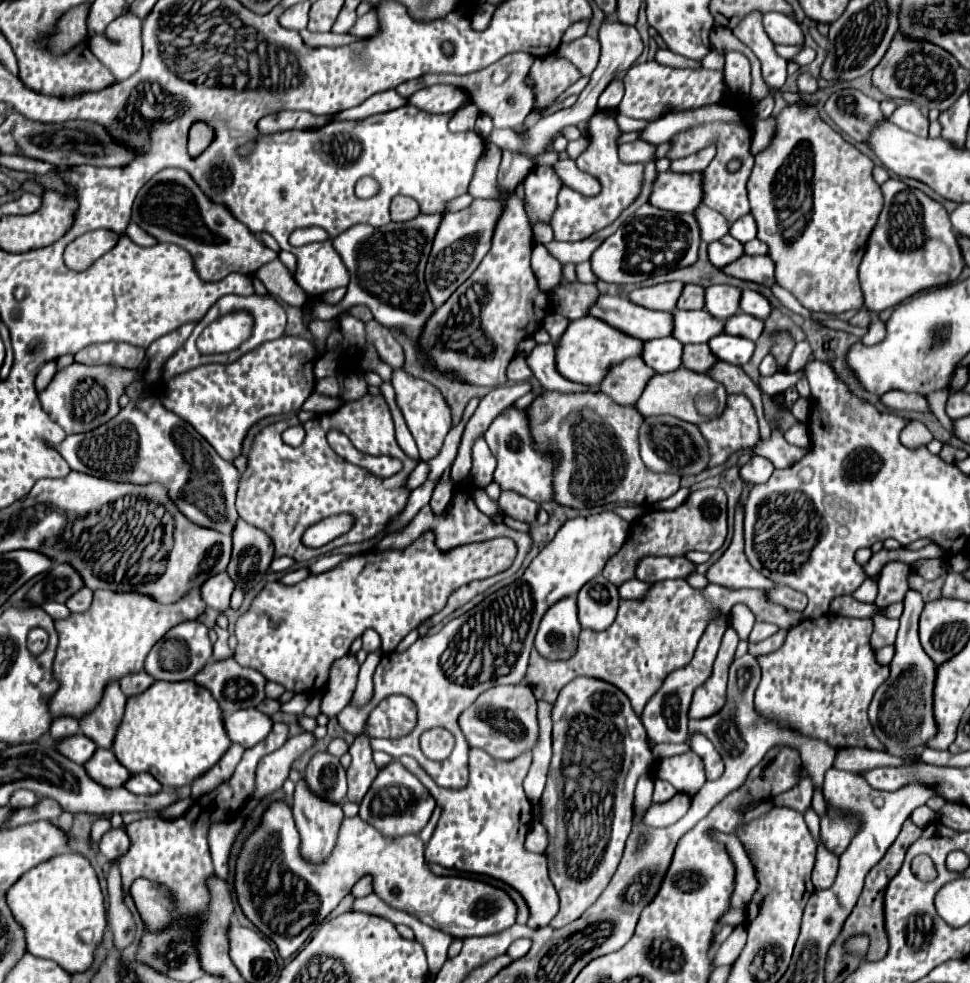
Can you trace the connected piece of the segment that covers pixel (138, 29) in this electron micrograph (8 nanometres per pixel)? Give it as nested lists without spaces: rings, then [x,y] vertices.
[[[125,13],[112,21],[102,33],[90,37],[92,53],[114,73],[118,81],[138,71],[142,61],[142,21]]]

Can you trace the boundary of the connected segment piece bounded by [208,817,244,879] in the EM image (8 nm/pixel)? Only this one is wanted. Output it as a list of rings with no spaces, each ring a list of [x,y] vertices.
[[[238,817],[228,823],[216,823],[210,825],[208,831],[208,841],[210,841],[210,855],[214,863],[214,871],[220,879],[228,879],[228,855],[230,855],[230,845],[236,839],[238,829],[242,827],[244,819]]]

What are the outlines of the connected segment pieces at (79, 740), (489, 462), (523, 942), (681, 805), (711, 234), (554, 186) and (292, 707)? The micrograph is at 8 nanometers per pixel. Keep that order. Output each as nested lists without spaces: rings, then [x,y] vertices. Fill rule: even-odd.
[[[78,733],[78,735],[72,735],[70,739],[60,739],[58,743],[54,743],[56,751],[70,757],[70,761],[78,763],[78,765],[84,765],[96,751],[96,743],[90,741],[86,735]]]
[[[478,437],[472,445],[472,471],[470,479],[478,487],[488,487],[492,483],[492,473],[496,469],[496,457],[486,445],[484,437]]]
[[[518,939],[518,941],[514,941],[510,947],[508,947],[508,955],[512,957],[512,959],[520,959],[520,957],[524,957],[528,951],[530,951],[530,947],[532,947],[532,941],[530,939]]]
[[[676,793],[666,803],[650,805],[648,819],[644,817],[644,823],[650,825],[650,827],[668,827],[668,825],[674,825],[690,809],[690,799],[692,797],[686,795],[686,793]]]
[[[700,205],[692,215],[696,215],[698,227],[702,231],[702,241],[706,241],[706,243],[722,239],[730,229],[728,221],[718,211],[712,211],[706,205]]]
[[[536,165],[530,175],[524,179],[524,207],[530,219],[530,225],[550,223],[550,215],[554,215],[556,195],[562,187],[552,165]]]
[[[294,695],[288,703],[282,703],[280,705],[280,711],[282,713],[294,713],[294,715],[300,715],[304,711],[304,707],[308,705],[310,697],[308,695]]]

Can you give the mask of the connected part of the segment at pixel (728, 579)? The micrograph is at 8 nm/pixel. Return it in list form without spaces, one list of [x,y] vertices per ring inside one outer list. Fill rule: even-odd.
[[[738,505],[734,515],[734,537],[730,547],[724,551],[724,555],[710,565],[706,571],[708,583],[722,585],[726,589],[762,589],[766,585],[766,591],[778,587],[774,581],[766,579],[760,571],[754,571],[744,555],[744,511]]]

